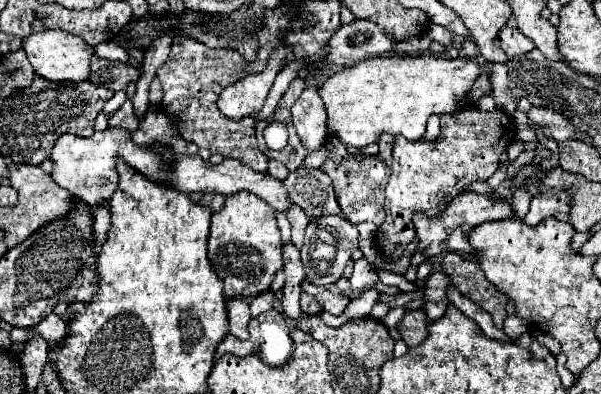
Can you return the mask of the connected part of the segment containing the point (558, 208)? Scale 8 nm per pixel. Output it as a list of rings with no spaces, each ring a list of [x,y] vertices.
[[[549,188],[549,190],[537,194],[531,200],[531,208],[529,208],[529,212],[523,220],[529,226],[535,226],[545,216],[555,216],[559,212],[569,212],[571,210],[571,198],[569,196],[571,196],[569,190],[563,190],[563,188]]]

